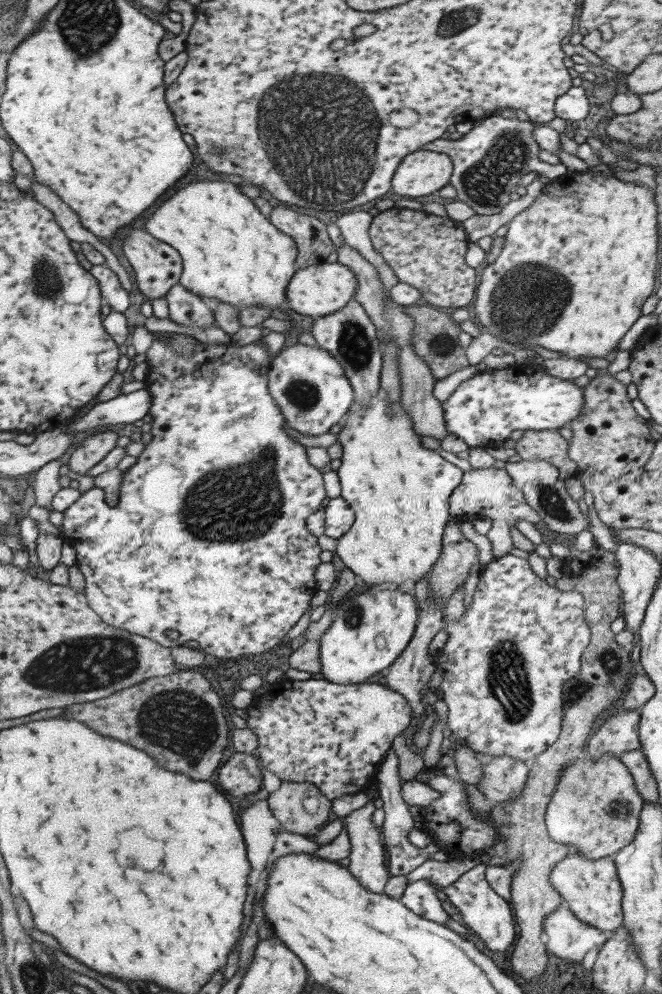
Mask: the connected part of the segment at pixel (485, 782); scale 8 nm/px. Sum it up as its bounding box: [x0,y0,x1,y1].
[475,755,529,806]

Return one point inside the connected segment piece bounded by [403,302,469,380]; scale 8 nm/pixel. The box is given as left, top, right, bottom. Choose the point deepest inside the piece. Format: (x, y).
(434, 339)

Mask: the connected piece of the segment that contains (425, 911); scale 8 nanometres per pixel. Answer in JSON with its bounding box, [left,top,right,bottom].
[399,880,449,927]

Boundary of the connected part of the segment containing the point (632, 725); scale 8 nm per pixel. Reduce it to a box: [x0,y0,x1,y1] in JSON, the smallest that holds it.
[585,710,640,759]

